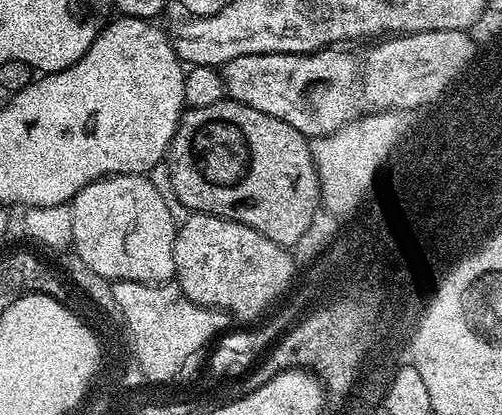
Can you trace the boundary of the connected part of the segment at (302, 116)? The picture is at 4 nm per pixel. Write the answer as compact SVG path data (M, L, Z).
M428 30L427 32L419 32L418 34L402 34L400 36L389 36L378 46L369 46L366 50L361 50L358 54L348 54L345 48L326 48L318 50L316 54L256 54L255 56L235 56L235 60L231 60L226 66L220 67L221 79L225 85L225 93L232 101L242 102L251 108L255 108L259 112L267 112L267 116L275 116L279 120L283 120L287 124L291 124L291 128L295 128L299 133L304 134L310 140L332 136L336 130L346 126L352 122L354 118L360 118L367 114L375 114L378 112L405 112L408 106L419 108L425 99L432 99L441 91L443 84L449 82L457 70L461 70L461 66L465 62L469 62L470 55L477 53L479 46L475 41L472 33L464 30Z

